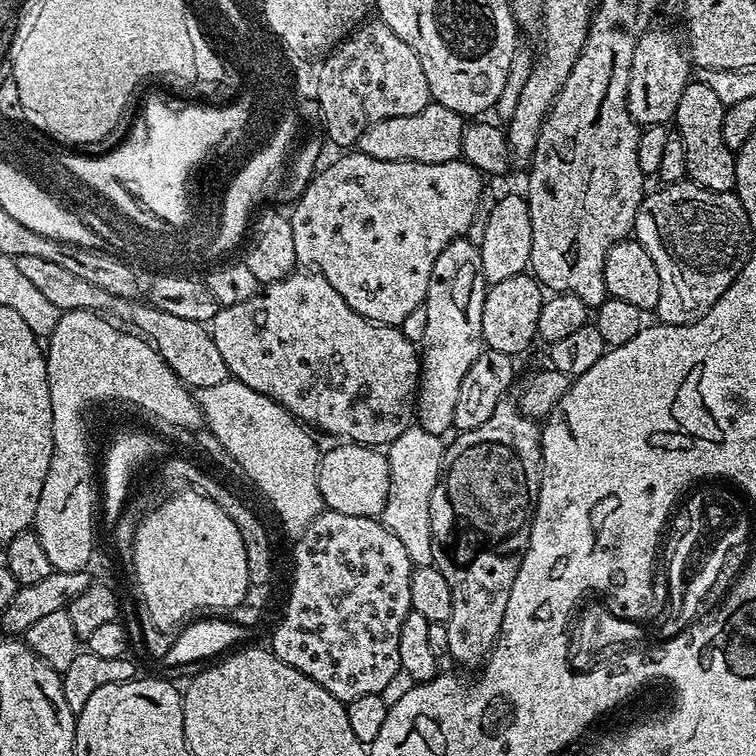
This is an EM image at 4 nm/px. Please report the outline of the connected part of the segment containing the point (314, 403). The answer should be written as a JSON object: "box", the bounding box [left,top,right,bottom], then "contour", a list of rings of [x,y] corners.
{"box":[210,270,420,446],"contour":[[[294,270],[285,280],[267,285],[263,290],[257,292],[254,298],[249,298],[246,302],[238,302],[238,306],[220,308],[213,320],[210,321],[210,331],[214,338],[214,346],[218,346],[218,354],[222,354],[222,362],[226,362],[229,373],[235,379],[250,386],[250,390],[258,390],[258,394],[268,396],[280,404],[291,416],[296,417],[309,429],[321,428],[322,431],[329,432],[332,436],[342,436],[338,438],[354,444],[387,446],[395,442],[398,434],[413,427],[416,389],[420,382],[420,358],[417,345],[410,343],[401,334],[399,327],[390,324],[377,324],[376,321],[368,320],[366,317],[358,315],[350,306],[346,306],[342,294],[338,294],[338,290],[334,290],[334,286],[330,286],[330,282],[326,282],[326,278],[321,272]]]}

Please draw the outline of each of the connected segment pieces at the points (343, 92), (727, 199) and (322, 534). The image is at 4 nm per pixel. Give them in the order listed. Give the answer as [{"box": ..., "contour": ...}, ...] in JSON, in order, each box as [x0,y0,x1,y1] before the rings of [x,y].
[{"box":[314,18,430,150],"contour":[[[379,18],[369,19],[361,24],[323,59],[325,60],[316,72],[314,100],[318,105],[319,115],[322,118],[324,115],[324,128],[328,131],[329,138],[340,150],[351,149],[364,130],[374,122],[418,114],[418,110],[422,110],[430,102],[426,74],[422,74],[422,62],[418,62],[418,54],[410,50],[410,46],[406,46],[406,42],[402,42],[402,38],[398,38],[398,34],[394,34],[394,30],[390,30],[390,26],[386,26]]]},{"box":[634,182,754,324],"contour":[[[691,182],[657,189],[645,195],[634,225],[634,239],[654,258],[658,270],[660,293],[654,316],[661,324],[693,324],[738,278],[754,233],[735,191],[711,192]]]},{"box":[270,510,413,702],"contour":[[[322,510],[304,528],[303,532],[295,537],[296,545],[292,548],[292,585],[288,588],[288,601],[284,604],[284,613],[272,632],[272,644],[270,650],[286,666],[294,666],[302,674],[306,674],[318,686],[322,686],[334,698],[345,702],[354,698],[362,698],[362,694],[374,694],[382,691],[386,682],[394,678],[394,674],[401,672],[400,659],[398,658],[398,634],[402,634],[402,622],[406,622],[408,613],[412,611],[410,600],[410,578],[412,577],[413,563],[410,554],[406,554],[406,546],[402,546],[399,538],[393,534],[392,529],[387,528],[383,522],[373,517],[352,517],[350,514],[342,514],[329,510]]]}]

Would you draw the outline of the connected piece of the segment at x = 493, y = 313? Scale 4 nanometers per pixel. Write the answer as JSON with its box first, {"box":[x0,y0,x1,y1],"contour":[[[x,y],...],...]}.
{"box":[482,274,546,358],"contour":[[[531,274],[514,278],[502,278],[502,282],[491,285],[484,293],[482,306],[482,334],[485,345],[502,354],[516,358],[537,339],[538,310],[542,310],[546,299],[545,289]]]}

